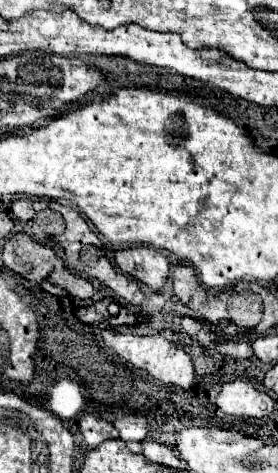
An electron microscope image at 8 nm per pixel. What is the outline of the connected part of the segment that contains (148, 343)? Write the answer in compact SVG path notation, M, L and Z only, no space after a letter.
M102 330L102 340L106 346L110 346L120 358L124 358L126 362L134 364L136 368L146 370L150 376L154 376L156 380L162 378L164 384L180 386L184 390L189 390L195 385L194 366L190 356L182 350L176 348L174 344L170 344L166 338L162 338L160 334L154 336L138 336L138 334L120 334L120 332L110 332L110 330Z

